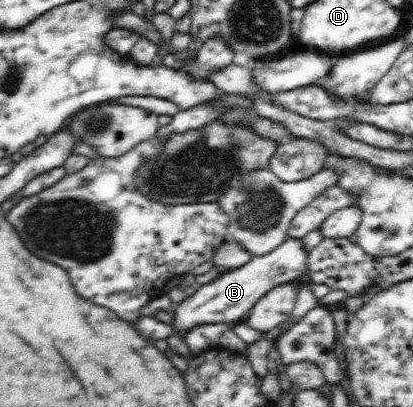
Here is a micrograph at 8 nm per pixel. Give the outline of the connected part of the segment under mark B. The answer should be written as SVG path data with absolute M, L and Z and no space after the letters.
M288 237L276 249L270 250L266 255L253 256L244 266L224 270L222 275L201 287L191 296L176 304L174 314L174 335L186 335L198 324L221 323L229 327L245 321L252 306L276 285L291 282L302 277L308 269L307 253L299 239Z

